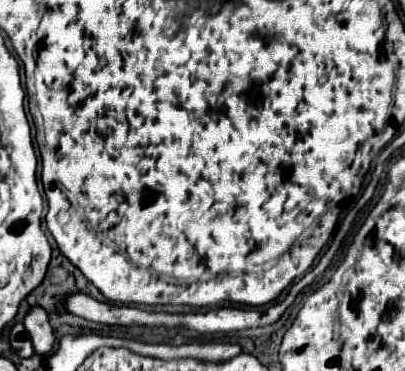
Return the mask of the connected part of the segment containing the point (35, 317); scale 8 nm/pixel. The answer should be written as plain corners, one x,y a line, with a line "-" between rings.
32,307
24,317
24,327
30,335
34,351
38,355
48,355
54,345
54,333
48,323
48,313
44,307

